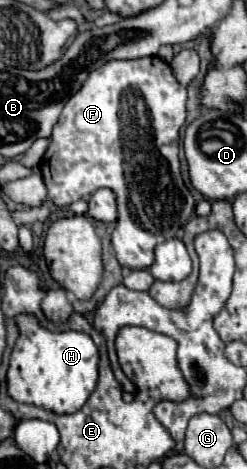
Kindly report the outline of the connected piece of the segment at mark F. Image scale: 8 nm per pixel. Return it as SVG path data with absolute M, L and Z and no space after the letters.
M147 56L147 58L135 58L135 60L109 60L105 62L103 66L95 68L87 80L83 82L83 86L67 100L61 116L59 116L59 122L55 124L53 128L53 134L51 134L51 144L41 160L41 172L45 176L45 186L47 186L47 192L49 192L49 198L61 206L65 204L65 194L93 194L97 188L111 188L113 192L117 194L131 194L131 204L129 200L123 200L121 196L121 204L119 204L119 218L117 218L117 226L111 234L111 246L115 250L115 256L117 256L117 262L123 266L123 268L131 268L131 270L147 270L151 268L151 264L155 262L155 246L173 238L177 234L177 230L191 218L191 214L195 212L195 200L191 196L191 192L187 190L187 186L183 184L183 178L181 178L181 170L179 170L179 130L181 126L185 124L185 102L187 102L187 90L185 86L181 86L177 82L177 78L173 76L173 70L167 62L163 62L159 56Z

